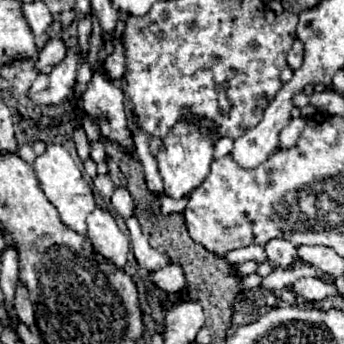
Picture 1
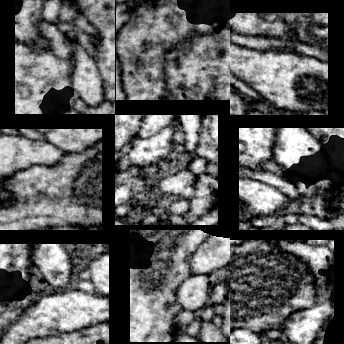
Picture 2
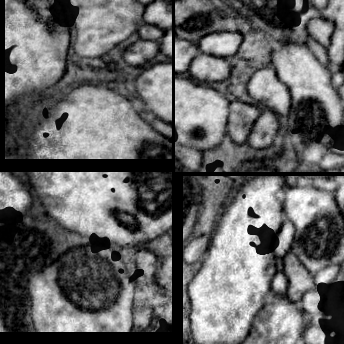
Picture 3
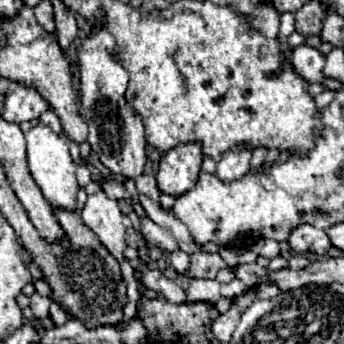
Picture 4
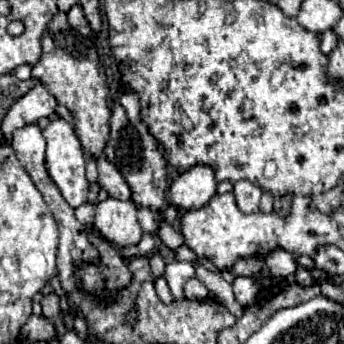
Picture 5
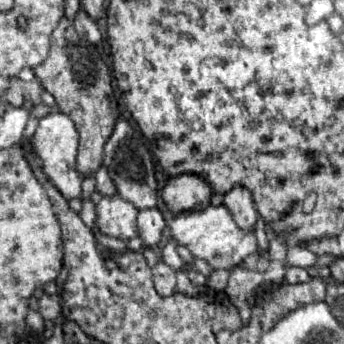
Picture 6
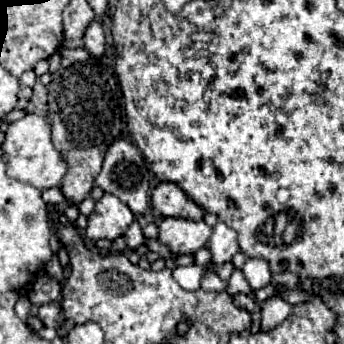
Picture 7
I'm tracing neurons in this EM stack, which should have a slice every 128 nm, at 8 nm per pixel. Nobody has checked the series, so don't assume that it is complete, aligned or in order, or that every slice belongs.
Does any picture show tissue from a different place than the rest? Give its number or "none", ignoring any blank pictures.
3

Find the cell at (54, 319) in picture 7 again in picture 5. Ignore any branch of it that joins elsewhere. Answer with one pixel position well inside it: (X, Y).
(51, 304)

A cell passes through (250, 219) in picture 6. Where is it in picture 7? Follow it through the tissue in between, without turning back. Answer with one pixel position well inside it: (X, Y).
(223, 244)

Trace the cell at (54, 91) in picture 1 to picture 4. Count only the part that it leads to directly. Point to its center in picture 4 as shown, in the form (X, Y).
(22, 105)

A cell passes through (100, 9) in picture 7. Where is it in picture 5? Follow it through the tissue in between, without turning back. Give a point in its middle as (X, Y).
(90, 3)

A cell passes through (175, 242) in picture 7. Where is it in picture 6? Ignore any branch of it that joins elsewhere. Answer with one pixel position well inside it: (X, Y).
(212, 235)

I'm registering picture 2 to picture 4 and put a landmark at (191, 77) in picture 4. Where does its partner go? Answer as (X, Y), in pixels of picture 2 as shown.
(221, 86)

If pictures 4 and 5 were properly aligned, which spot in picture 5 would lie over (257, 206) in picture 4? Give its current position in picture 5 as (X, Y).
(274, 219)

